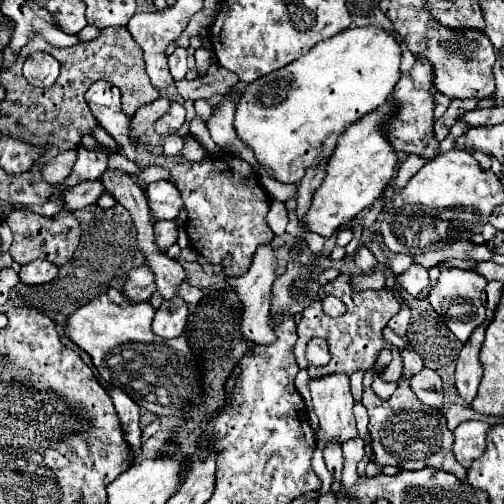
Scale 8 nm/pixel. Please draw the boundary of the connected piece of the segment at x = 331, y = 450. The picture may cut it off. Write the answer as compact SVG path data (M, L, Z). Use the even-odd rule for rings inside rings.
M328 446L324 450L324 460L326 460L326 468L334 476L334 480L340 480L342 478L342 448L340 446Z

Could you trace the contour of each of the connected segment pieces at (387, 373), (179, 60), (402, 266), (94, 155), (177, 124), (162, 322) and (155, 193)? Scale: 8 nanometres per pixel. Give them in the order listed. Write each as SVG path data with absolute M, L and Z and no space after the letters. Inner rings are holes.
M392 350L392 362L386 366L386 370L382 372L382 380L386 382L396 382L402 376L402 358L398 354L398 350Z
M176 48L174 54L168 58L170 64L170 74L174 80L182 80L186 76L186 50L184 48Z
M368 242L365 246L373 253L380 267L389 267L396 275L414 264L413 257L406 254L396 254L394 258L386 257L376 242Z
M98 144L96 150L86 150L84 146L78 146L76 152L78 152L78 156L76 156L74 168L72 168L70 176L58 184L58 188L56 188L58 192L68 186L76 186L80 182L102 178L104 170L108 168L108 158L112 154L112 150L104 144Z
M170 102L168 112L154 122L154 130L156 130L156 134L162 134L162 136L180 132L184 126L184 118L186 118L184 106L180 106L178 102Z
M176 296L172 300L164 300L156 310L152 330L160 338L178 338L184 332L188 320L188 304Z
M166 180L152 182L146 192L148 192L150 210L156 216L156 220L174 220L182 210L180 192L172 182Z

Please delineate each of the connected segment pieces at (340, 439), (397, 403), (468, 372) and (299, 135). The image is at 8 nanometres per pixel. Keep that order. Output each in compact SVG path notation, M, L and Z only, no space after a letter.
M326 376L310 380L310 394L314 412L320 418L318 446L324 450L328 442L344 444L358 436L356 420L352 414L354 398L350 394L350 380L346 376Z
M400 380L396 392L388 400L378 398L372 388L366 388L362 404L370 416L368 430L372 436L376 464L398 466L400 470L422 470L426 466L432 466L466 480L466 468L462 468L452 454L454 438L446 426L444 414L438 408L430 408L418 402L416 394L410 390L410 380Z
M484 322L484 324L480 324L472 332L472 336L462 346L460 356L456 360L456 374L454 374L456 390L464 398L466 404L470 404L474 400L478 384L480 384L480 378L482 378L482 366L478 362L478 354L480 354L482 342L484 342L484 330L486 330L486 326L488 324Z
M376 26L344 30L330 40L318 42L314 50L290 62L282 70L270 72L248 84L234 112L236 136L244 142L244 146L254 152L254 158L274 176L274 180L300 182L306 168L326 162L330 158L336 146L336 138L340 134L344 134L352 124L362 120L368 112L388 102L398 78L400 46L388 32Z

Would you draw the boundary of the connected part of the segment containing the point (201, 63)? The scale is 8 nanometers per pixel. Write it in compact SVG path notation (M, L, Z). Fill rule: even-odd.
M198 48L198 50L196 50L194 58L196 58L196 68L198 68L198 74L200 74L200 76L204 76L206 70L210 68L212 56L214 56L214 52L208 50L208 48Z

